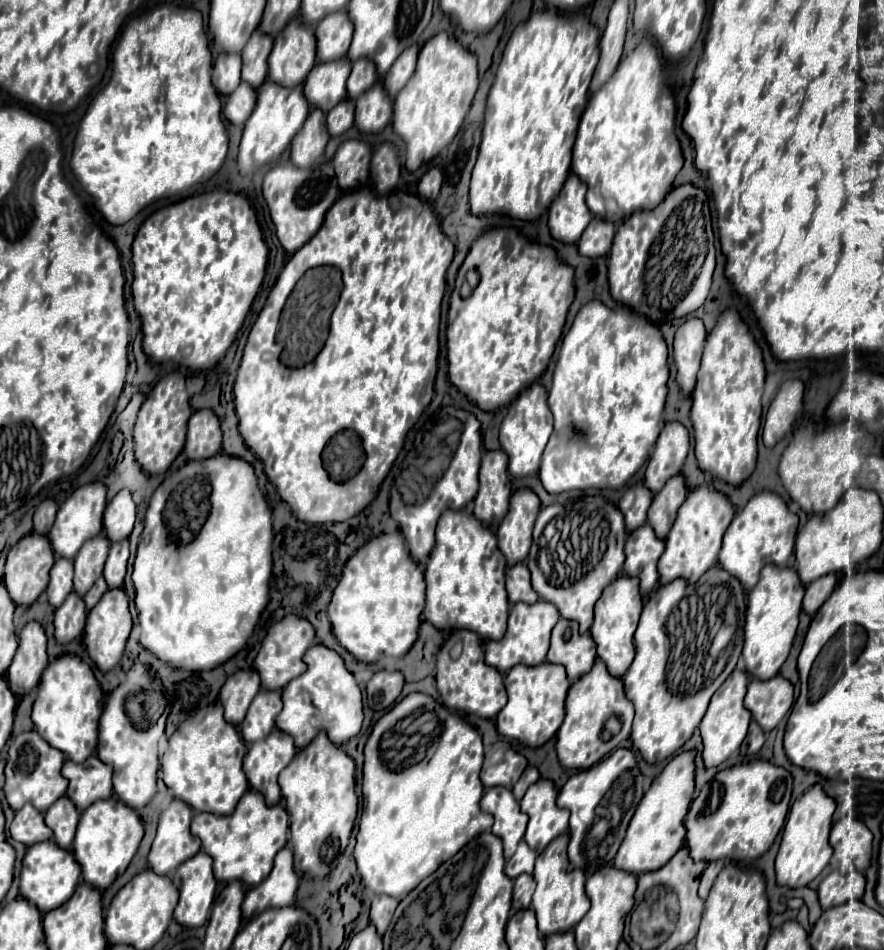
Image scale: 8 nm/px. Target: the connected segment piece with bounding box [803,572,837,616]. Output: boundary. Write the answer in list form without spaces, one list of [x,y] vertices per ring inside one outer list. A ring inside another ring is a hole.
[[[829,572],[817,580],[813,580],[807,588],[805,588],[805,596],[803,596],[803,610],[813,616],[819,606],[825,602],[825,598],[831,594],[831,590],[835,588],[837,584],[837,574]]]

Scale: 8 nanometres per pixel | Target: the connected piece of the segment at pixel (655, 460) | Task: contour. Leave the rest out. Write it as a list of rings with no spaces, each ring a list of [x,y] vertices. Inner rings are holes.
[[[667,422],[655,442],[653,454],[645,470],[645,486],[655,494],[667,478],[681,472],[689,452],[689,432],[681,422]]]

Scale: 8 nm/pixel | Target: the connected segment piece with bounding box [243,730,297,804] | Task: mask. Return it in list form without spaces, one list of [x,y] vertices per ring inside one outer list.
[[[273,730],[267,738],[257,740],[249,746],[243,770],[247,774],[249,786],[259,790],[265,802],[273,804],[281,800],[277,776],[293,760],[295,754],[295,742],[283,730]]]

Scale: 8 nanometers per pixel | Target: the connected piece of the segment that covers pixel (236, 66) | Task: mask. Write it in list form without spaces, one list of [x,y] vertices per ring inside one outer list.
[[[217,54],[213,62],[213,86],[221,94],[231,94],[241,82],[241,58],[237,54]]]

